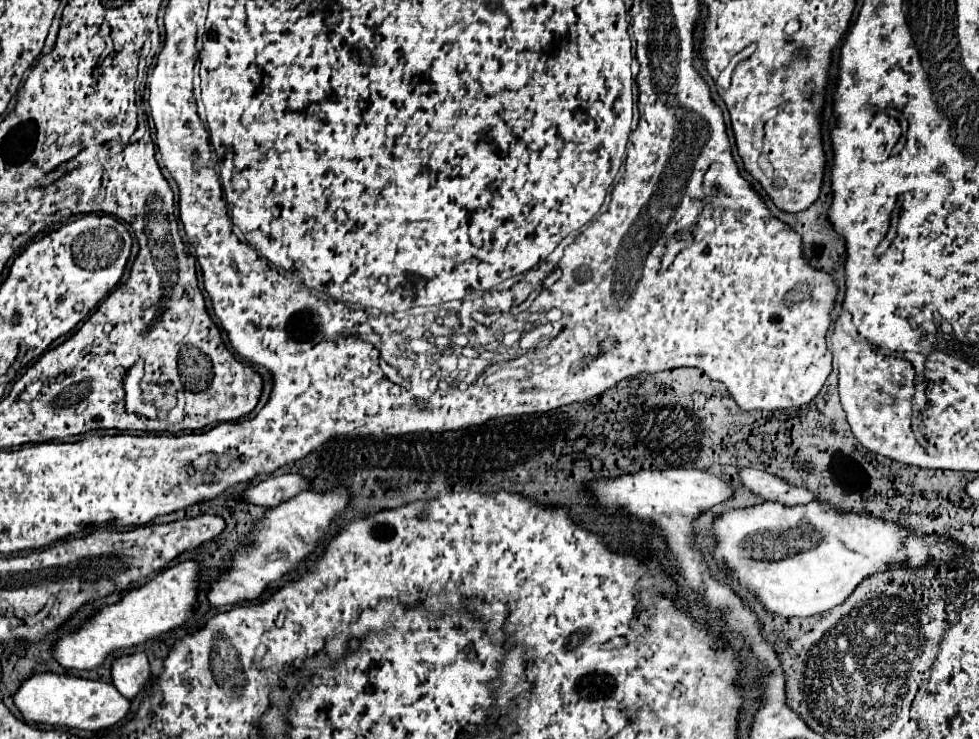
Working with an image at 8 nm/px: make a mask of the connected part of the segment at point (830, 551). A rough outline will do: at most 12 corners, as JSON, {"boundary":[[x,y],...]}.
{"boundary":[[759,503],[711,557],[781,617],[841,605],[891,563],[961,547],[867,513]]}

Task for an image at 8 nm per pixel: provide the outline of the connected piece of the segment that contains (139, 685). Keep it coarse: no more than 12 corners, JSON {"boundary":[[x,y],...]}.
{"boundary":[[131,653],[111,665],[113,685],[135,699],[151,679],[147,655]]}

